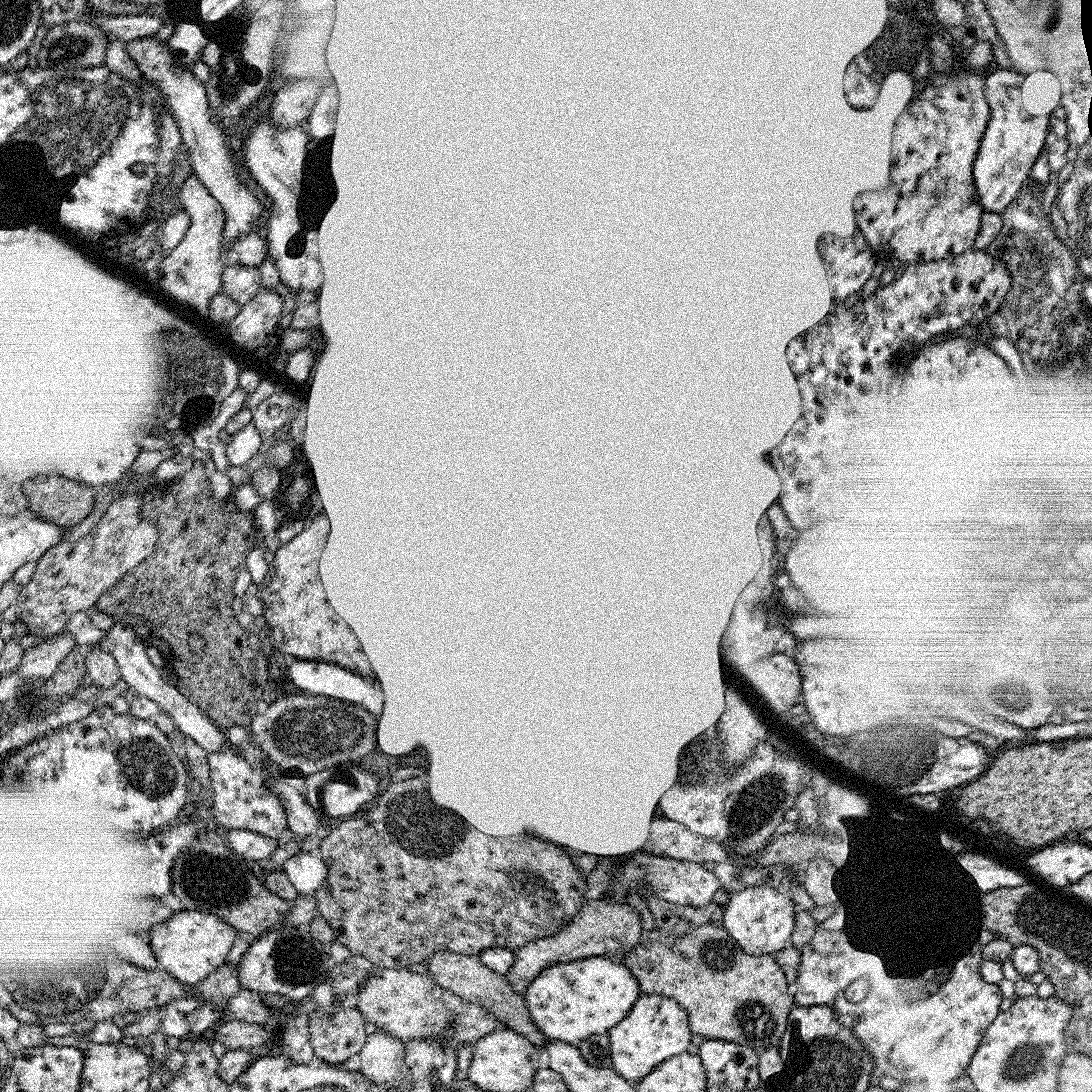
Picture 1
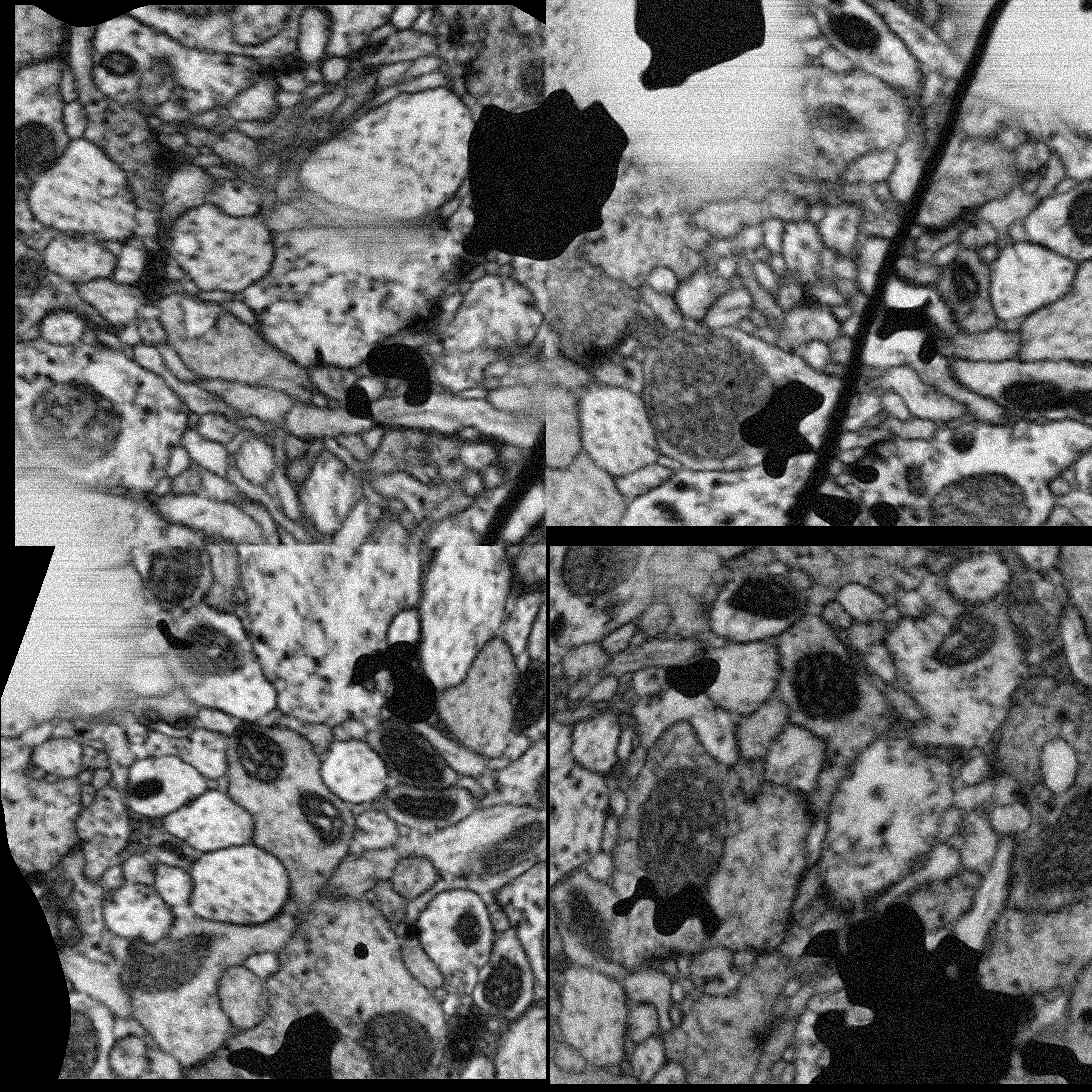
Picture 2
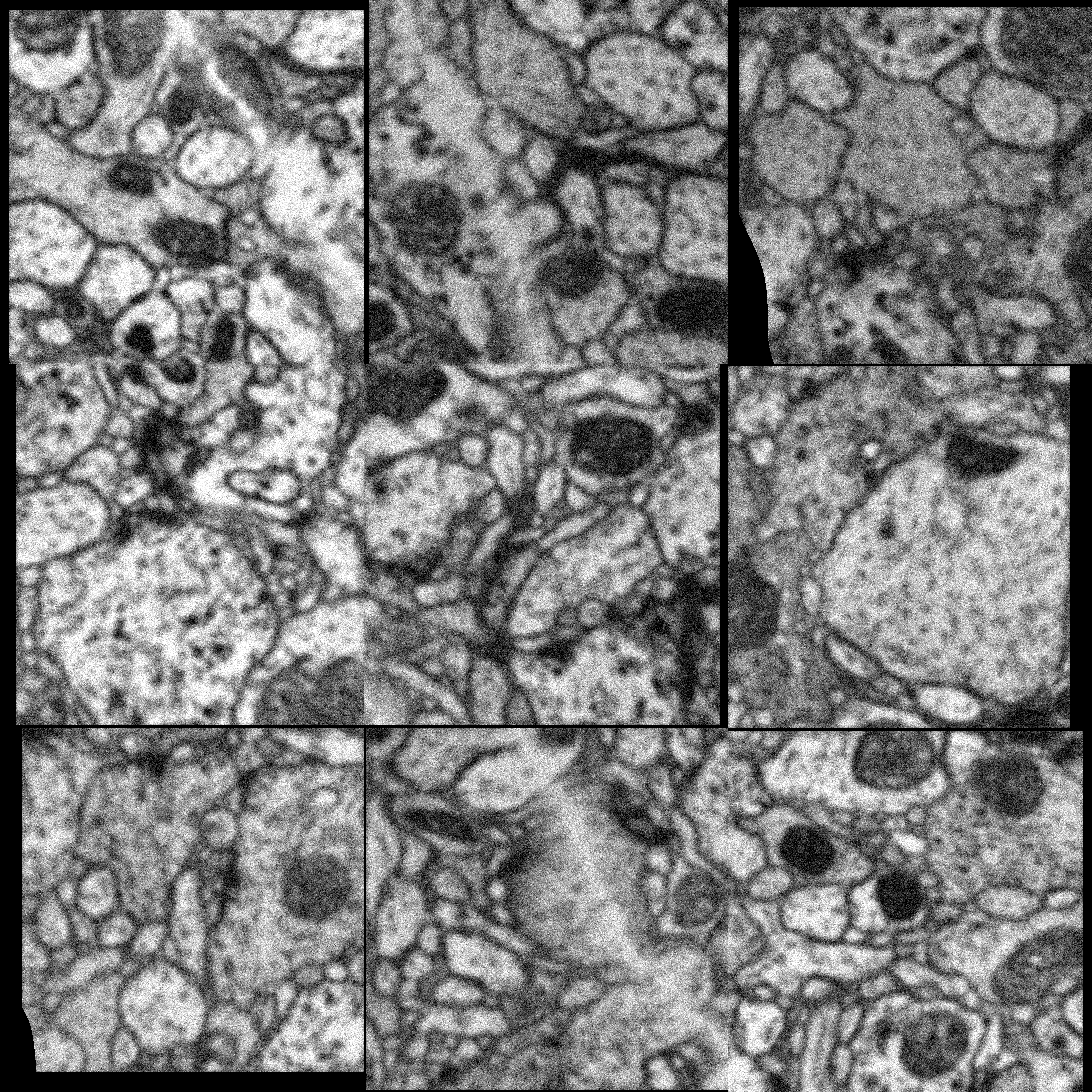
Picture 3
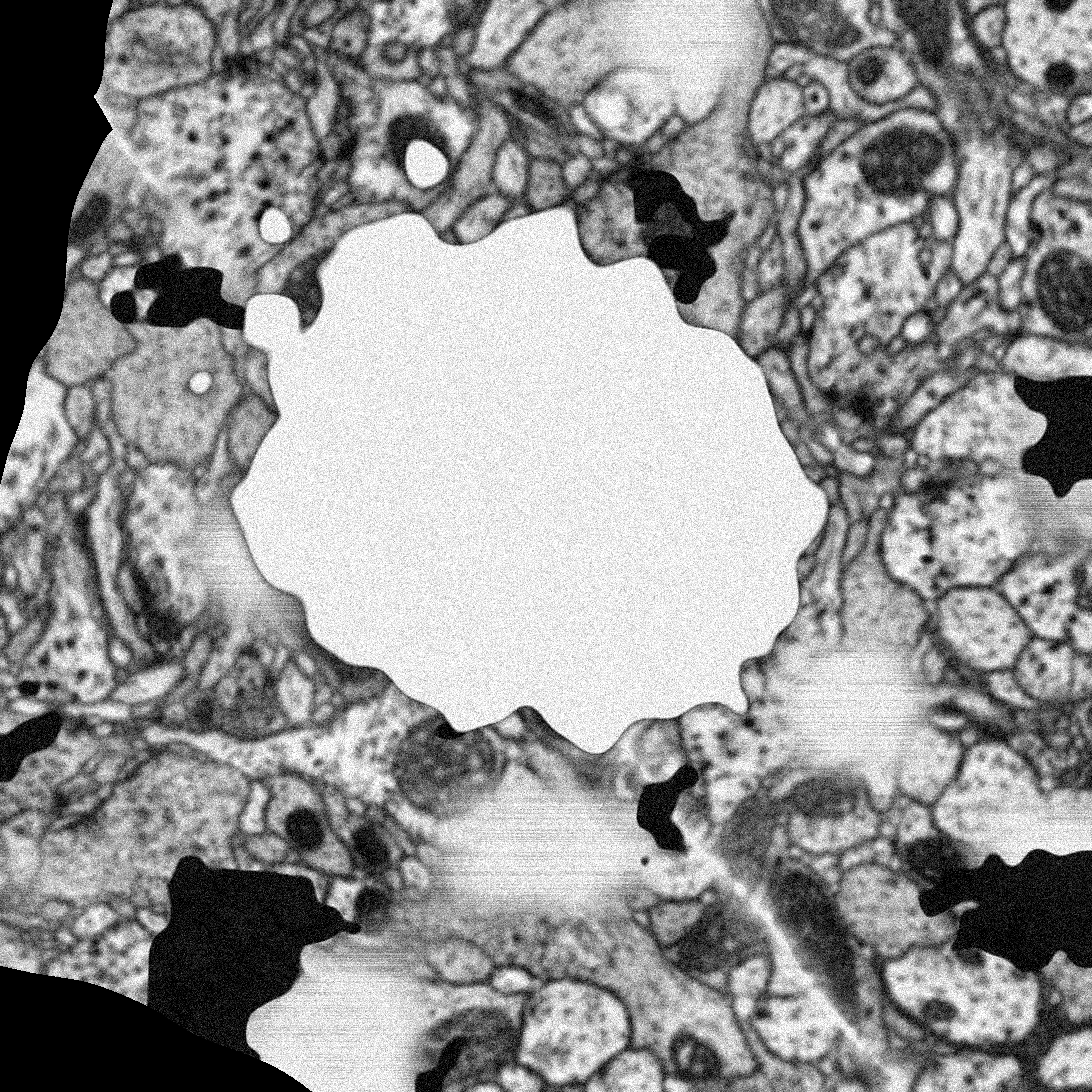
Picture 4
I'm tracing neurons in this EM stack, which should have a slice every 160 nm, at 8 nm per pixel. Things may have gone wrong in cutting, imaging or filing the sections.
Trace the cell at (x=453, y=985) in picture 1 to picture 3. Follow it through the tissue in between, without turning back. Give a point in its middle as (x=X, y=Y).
(x=1013, y=903)

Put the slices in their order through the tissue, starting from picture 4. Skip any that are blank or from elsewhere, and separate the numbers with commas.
4, 3, 2, 1

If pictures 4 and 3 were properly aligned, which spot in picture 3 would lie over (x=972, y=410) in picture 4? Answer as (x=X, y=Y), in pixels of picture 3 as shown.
(x=558, y=578)

